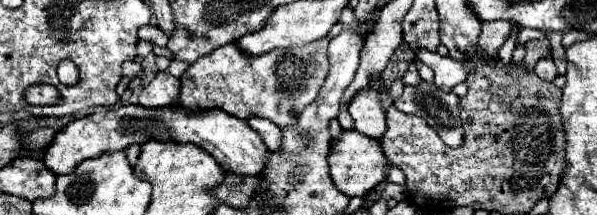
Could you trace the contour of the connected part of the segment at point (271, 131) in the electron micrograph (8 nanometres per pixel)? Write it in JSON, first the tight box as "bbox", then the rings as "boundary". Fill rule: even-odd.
{"bbox":[246,117,282,149],"boundary":[[[252,117],[250,121],[246,121],[254,131],[258,131],[266,143],[268,149],[274,149],[280,145],[280,137],[282,137],[282,129],[276,127],[272,121],[268,119],[260,119],[260,117]]]}

